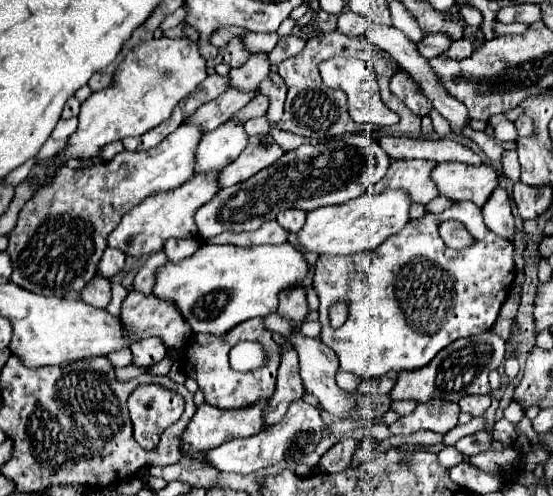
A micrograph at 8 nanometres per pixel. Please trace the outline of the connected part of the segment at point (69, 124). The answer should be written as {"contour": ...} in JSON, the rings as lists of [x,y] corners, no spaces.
{"contour":[[[67,118],[67,120],[59,120],[55,130],[51,132],[51,138],[55,140],[61,140],[61,136],[69,136],[75,132],[75,126],[77,126],[77,118]]]}

